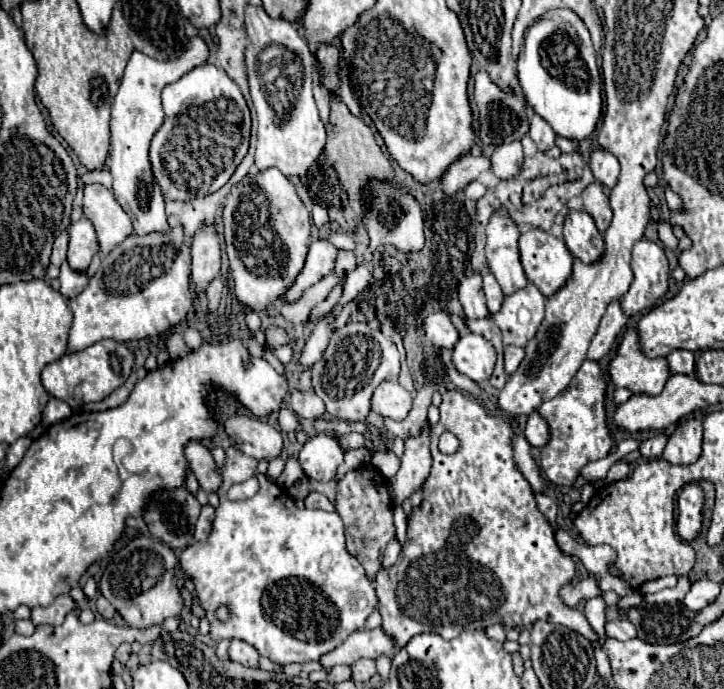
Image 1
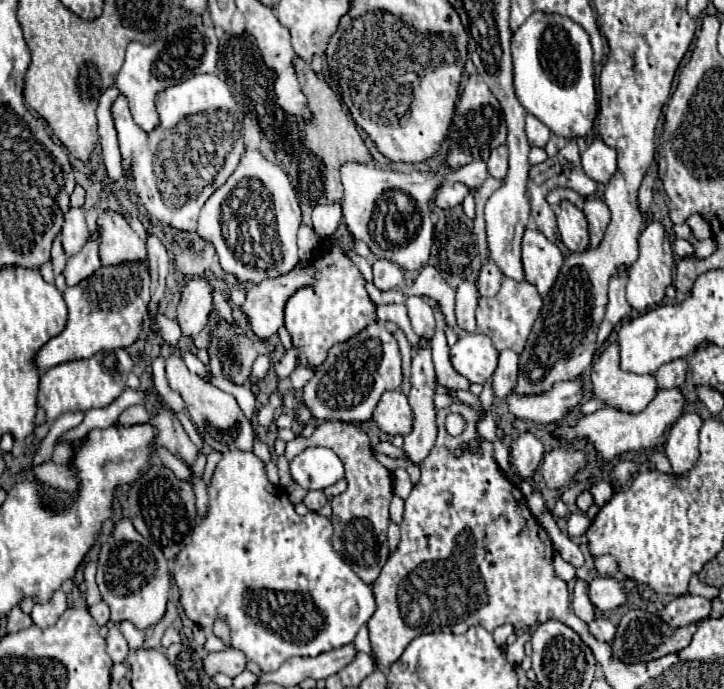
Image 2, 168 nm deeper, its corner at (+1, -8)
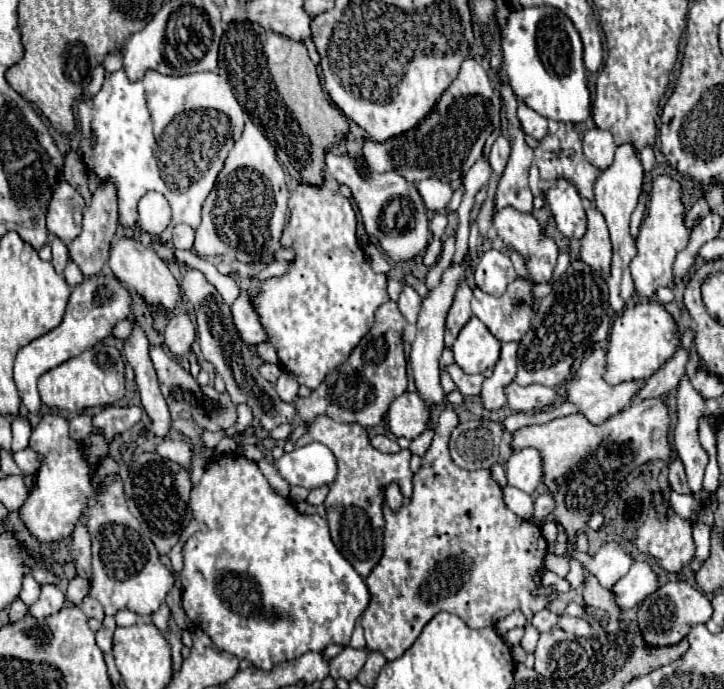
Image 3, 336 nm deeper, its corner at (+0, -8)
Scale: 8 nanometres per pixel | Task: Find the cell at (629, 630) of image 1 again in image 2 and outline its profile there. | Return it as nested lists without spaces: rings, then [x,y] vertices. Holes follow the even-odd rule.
[[[603,617],[591,621],[591,623],[589,623],[589,631],[591,631],[597,639],[609,641],[609,643],[611,643],[611,641],[615,639],[615,635],[617,635],[617,627],[615,627],[609,619],[603,619]]]

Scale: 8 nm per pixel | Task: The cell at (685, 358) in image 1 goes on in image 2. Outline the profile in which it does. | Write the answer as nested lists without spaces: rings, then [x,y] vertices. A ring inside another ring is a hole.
[[[675,359],[665,363],[655,375],[657,375],[657,383],[659,389],[671,389],[671,387],[681,387],[685,381],[685,373],[687,373],[687,361],[685,359]]]

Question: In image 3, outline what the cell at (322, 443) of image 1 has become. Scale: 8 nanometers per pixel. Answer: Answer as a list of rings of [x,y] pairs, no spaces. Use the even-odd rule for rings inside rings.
[[[308,443],[284,453],[274,467],[290,483],[306,489],[330,485],[336,479],[338,465],[332,451],[322,443]]]

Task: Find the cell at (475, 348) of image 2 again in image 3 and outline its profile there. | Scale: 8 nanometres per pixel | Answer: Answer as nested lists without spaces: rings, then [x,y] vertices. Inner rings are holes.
[[[474,315],[454,341],[454,361],[466,373],[484,373],[492,369],[500,357],[500,341]]]

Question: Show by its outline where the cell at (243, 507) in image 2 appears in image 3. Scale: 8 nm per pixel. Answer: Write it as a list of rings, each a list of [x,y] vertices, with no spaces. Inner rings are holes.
[[[218,455],[216,459],[212,459],[206,465],[200,483],[194,485],[192,491],[190,491],[190,507],[192,507],[194,519],[198,523],[204,523],[204,529],[190,535],[188,541],[182,547],[182,557],[184,557],[184,569],[180,573],[182,607],[184,607],[186,615],[188,615],[188,619],[192,621],[192,625],[206,631],[206,635],[210,635],[210,639],[214,641],[214,645],[218,649],[228,651],[228,653],[236,655],[238,659],[248,659],[254,667],[268,671],[270,667],[274,667],[274,665],[278,665],[282,661],[296,659],[298,655],[304,655],[308,651],[322,651],[328,645],[344,645],[346,647],[350,643],[352,629],[358,623],[362,611],[366,609],[366,603],[370,603],[370,593],[368,593],[368,587],[366,587],[364,579],[354,571],[354,567],[334,547],[334,543],[330,539],[328,523],[326,523],[324,517],[298,513],[290,499],[280,497],[276,491],[272,491],[272,487],[268,485],[264,475],[260,473],[258,465],[254,461],[244,459],[242,455]],[[234,579],[240,579],[240,593],[228,593],[228,591],[232,591],[232,581]]]

